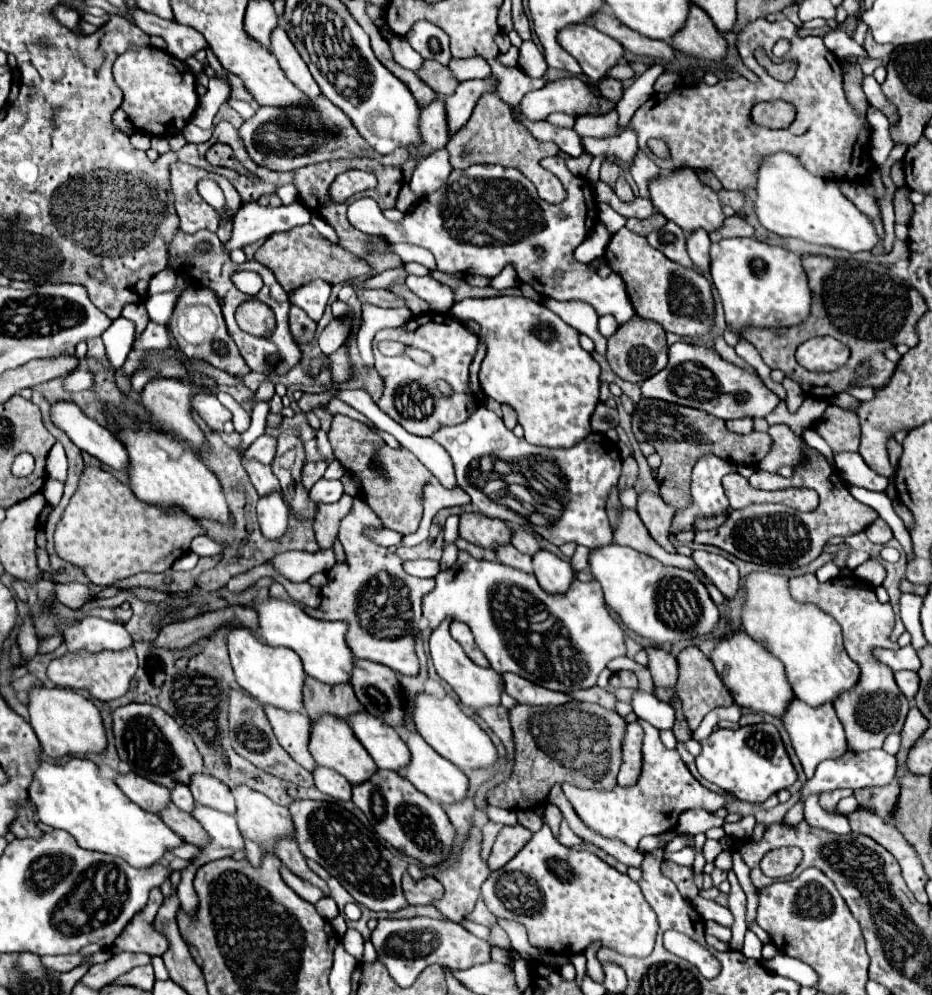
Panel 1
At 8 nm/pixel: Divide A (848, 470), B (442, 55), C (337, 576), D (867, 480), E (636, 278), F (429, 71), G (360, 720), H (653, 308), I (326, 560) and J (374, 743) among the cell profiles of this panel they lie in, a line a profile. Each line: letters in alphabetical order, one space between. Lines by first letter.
A D
B
C
E H
F
G J
I

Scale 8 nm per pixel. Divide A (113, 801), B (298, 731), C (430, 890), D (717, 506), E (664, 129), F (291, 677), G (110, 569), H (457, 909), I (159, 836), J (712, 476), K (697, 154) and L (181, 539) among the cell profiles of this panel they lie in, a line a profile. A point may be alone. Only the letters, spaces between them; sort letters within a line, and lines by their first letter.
A I
B
C
D J
E K
F
G L
H

